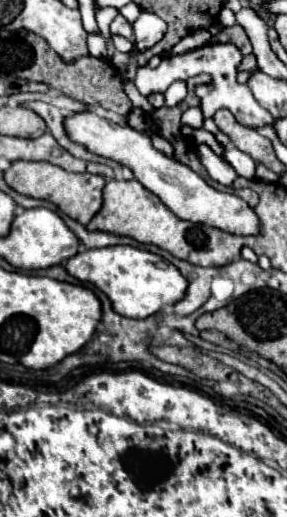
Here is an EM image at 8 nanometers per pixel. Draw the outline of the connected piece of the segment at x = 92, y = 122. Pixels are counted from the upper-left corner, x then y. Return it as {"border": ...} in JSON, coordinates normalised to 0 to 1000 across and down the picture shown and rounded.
{"border":[[[279,217],[279,221],[237,224],[223,232],[223,240],[230,240],[237,263],[258,275],[293,279],[307,290],[321,290],[341,302],[390,306],[390,309],[446,321],[467,333],[474,348],[502,364],[516,364],[530,375],[544,375],[564,387],[564,395],[578,395],[620,422],[662,426],[683,433],[746,437],[746,441],[767,441],[767,445],[780,445],[794,453],[822,453],[822,456],[899,456],[899,449],[913,449],[913,433],[906,433],[885,402],[871,402],[822,375],[794,375],[794,371],[767,371],[767,368],[739,364],[662,321],[544,290],[502,255],[481,255],[453,244],[425,248],[369,228],[334,224],[328,217]]]}

